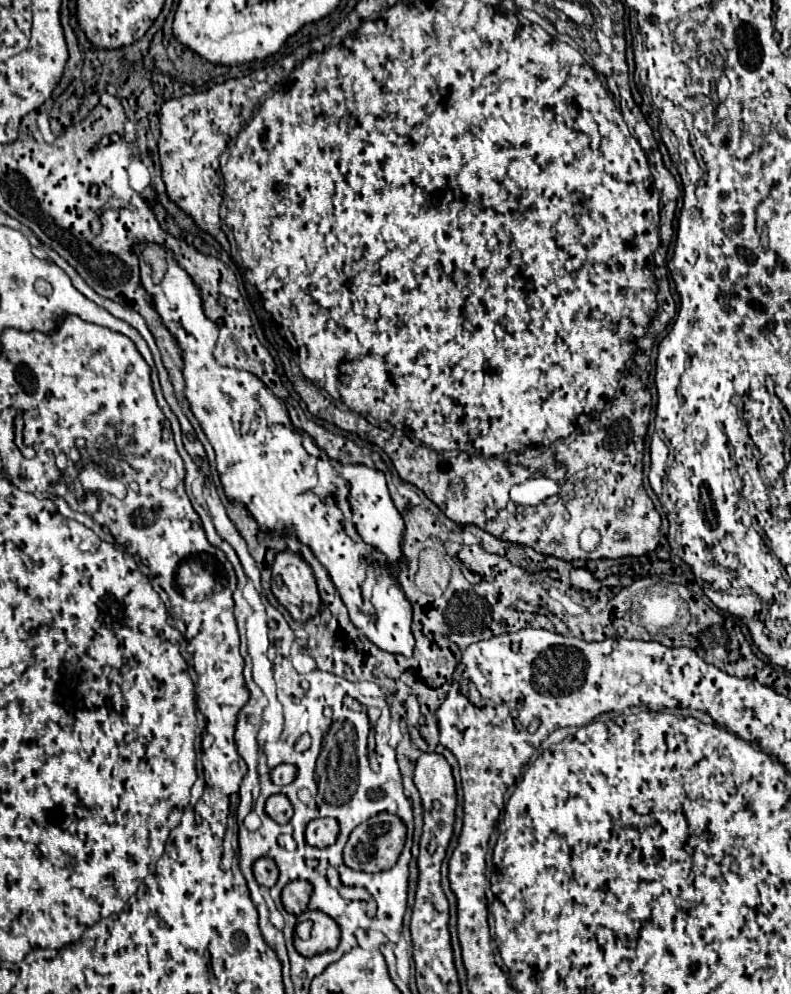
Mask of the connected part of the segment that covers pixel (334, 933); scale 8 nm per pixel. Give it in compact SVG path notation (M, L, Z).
M305 911L299 917L299 921L305 921L305 919L313 921L313 929L311 929L311 937L307 941L295 937L295 949L299 955L313 957L313 955L331 951L339 945L341 931L339 931L339 925L331 917L327 917L321 911Z

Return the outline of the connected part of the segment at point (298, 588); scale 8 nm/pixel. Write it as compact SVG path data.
M291 551L275 557L271 591L297 623L305 623L319 613L321 597L311 567Z

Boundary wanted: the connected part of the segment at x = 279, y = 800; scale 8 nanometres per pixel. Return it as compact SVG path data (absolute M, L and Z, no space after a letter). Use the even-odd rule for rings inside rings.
M271 795L265 803L265 811L275 823L281 823L281 825L287 823L293 815L293 807L285 795Z

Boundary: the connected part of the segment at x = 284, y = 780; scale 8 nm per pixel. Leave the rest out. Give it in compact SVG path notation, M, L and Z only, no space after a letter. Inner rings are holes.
M277 765L271 769L271 781L275 785L287 785L295 779L295 767L293 765Z

